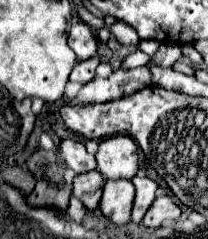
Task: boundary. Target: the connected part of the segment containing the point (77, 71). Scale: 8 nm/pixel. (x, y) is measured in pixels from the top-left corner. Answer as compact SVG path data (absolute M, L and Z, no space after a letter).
M94 56L94 58L90 58L90 60L84 60L84 62L78 62L76 66L74 66L74 70L72 70L72 74L70 74L70 82L78 82L78 84L86 84L86 82L90 82L90 80L94 80L94 76L96 76L96 66L100 64L100 60L98 60L98 56Z

